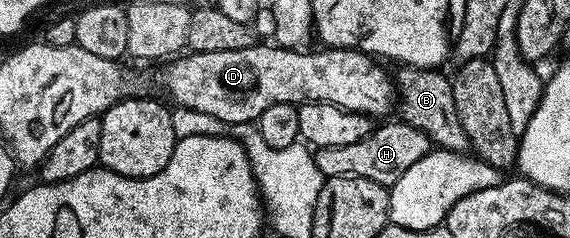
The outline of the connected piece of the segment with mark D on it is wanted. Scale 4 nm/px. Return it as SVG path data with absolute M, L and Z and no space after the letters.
M254 44L247 48L235 48L235 52L189 52L178 57L172 63L174 66L165 74L165 90L170 98L168 101L177 102L173 104L186 110L207 112L207 116L215 116L215 120L223 124L229 125L230 122L233 126L239 125L238 127L242 124L256 123L257 117L267 112L271 104L288 102L296 107L303 105L304 102L335 104L344 110L370 116L385 114L392 106L394 109L394 79L381 67L384 65L374 55L347 48L317 48L314 54L304 54L306 51L301 48L261 45L265 46Z

